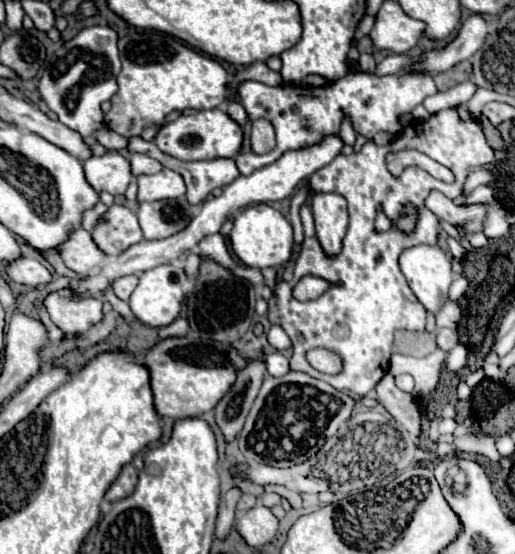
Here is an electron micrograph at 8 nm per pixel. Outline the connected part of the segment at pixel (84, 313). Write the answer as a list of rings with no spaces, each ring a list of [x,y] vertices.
[[[64,291],[48,295],[44,305],[50,313],[52,323],[68,335],[82,335],[104,317],[102,301],[98,299],[70,301]]]

